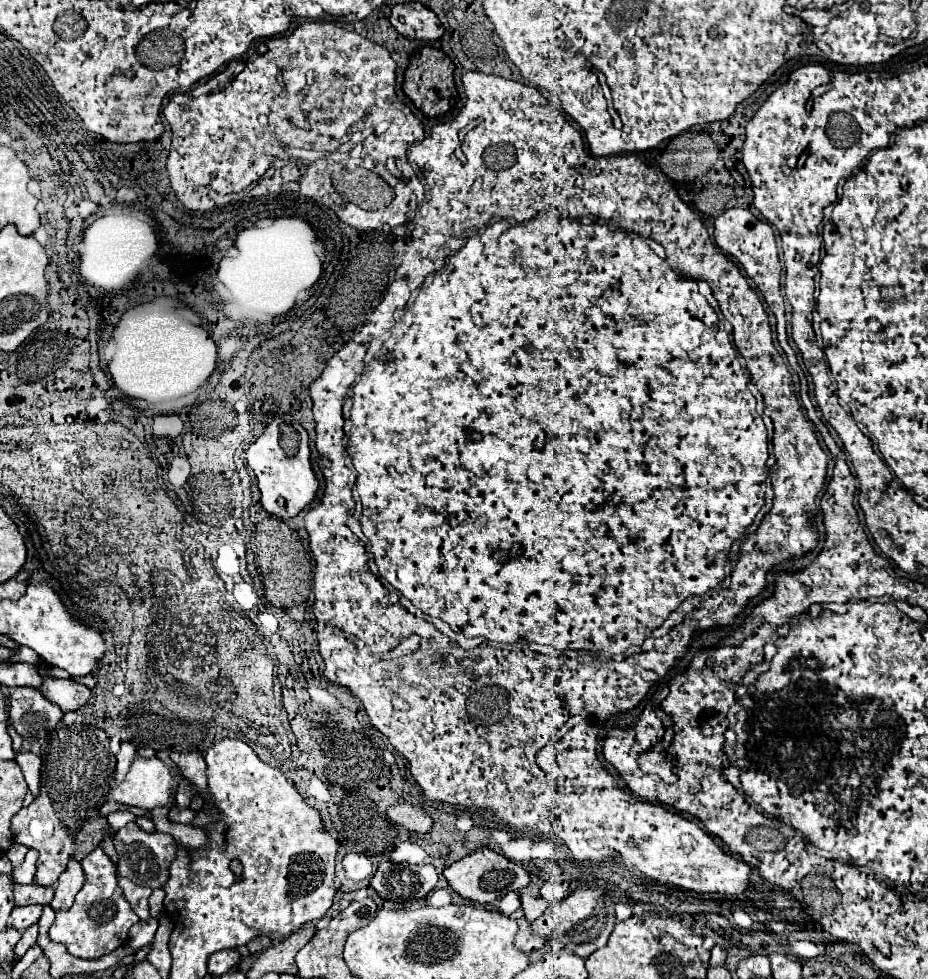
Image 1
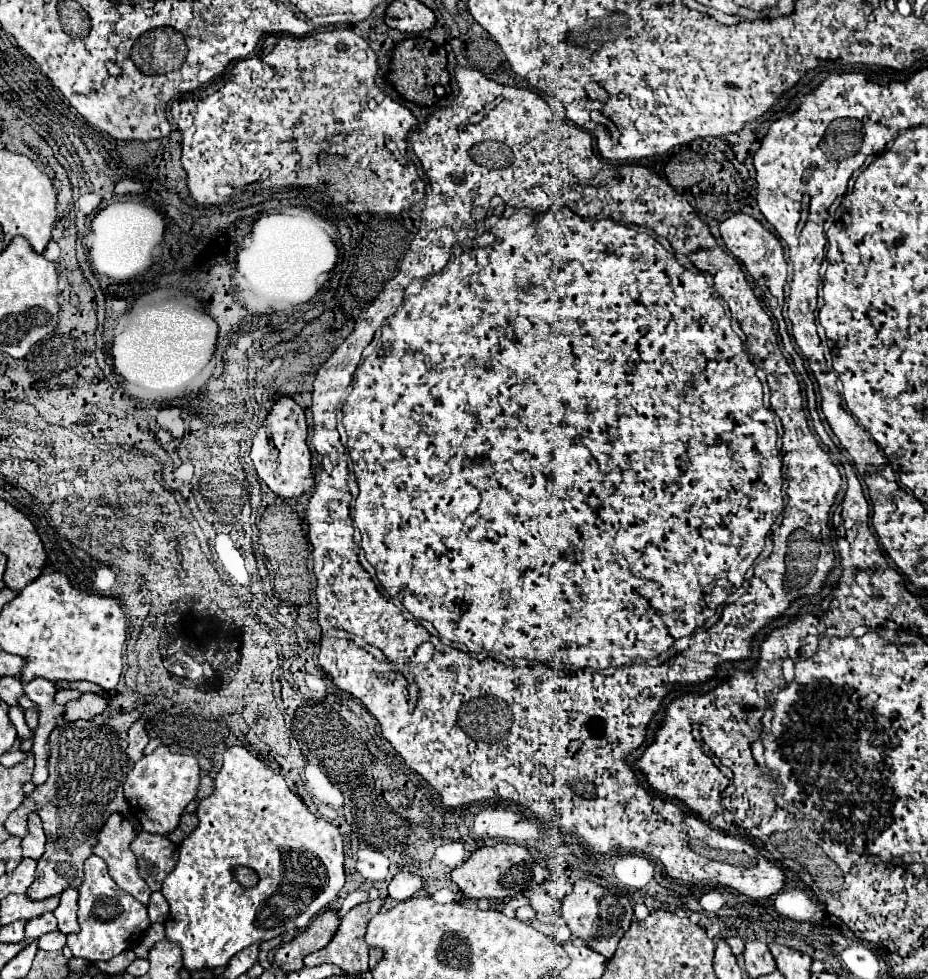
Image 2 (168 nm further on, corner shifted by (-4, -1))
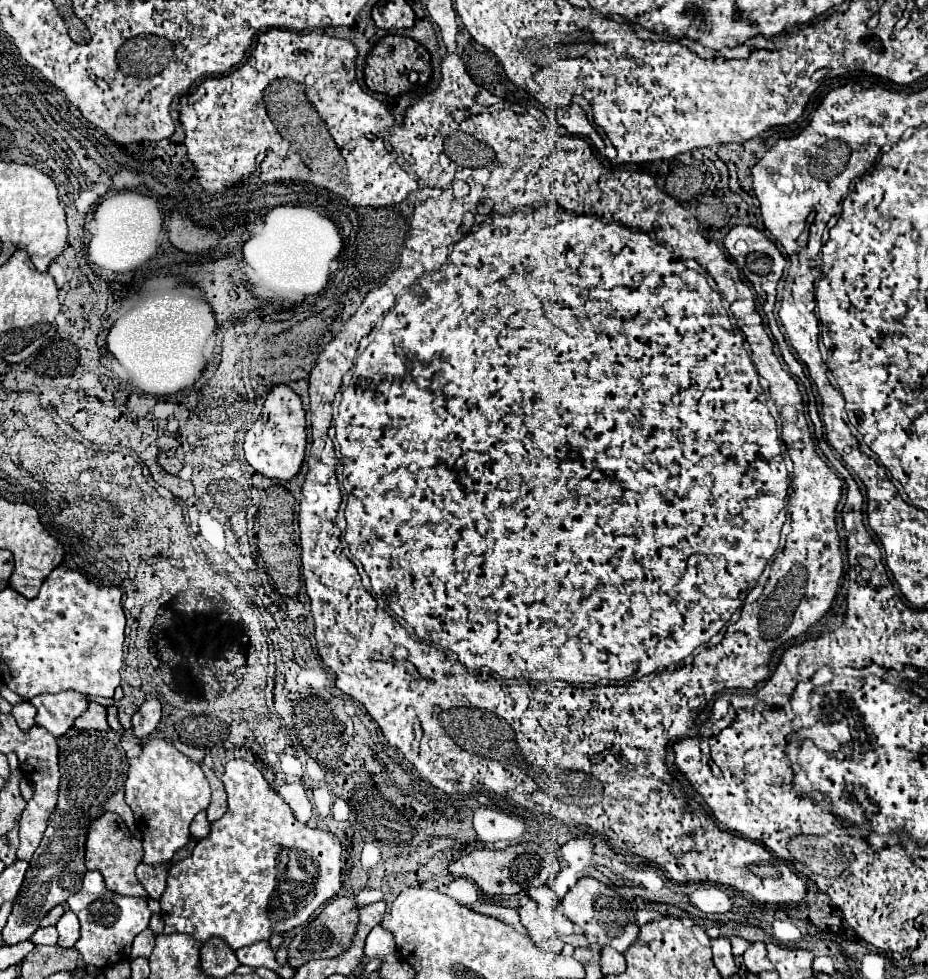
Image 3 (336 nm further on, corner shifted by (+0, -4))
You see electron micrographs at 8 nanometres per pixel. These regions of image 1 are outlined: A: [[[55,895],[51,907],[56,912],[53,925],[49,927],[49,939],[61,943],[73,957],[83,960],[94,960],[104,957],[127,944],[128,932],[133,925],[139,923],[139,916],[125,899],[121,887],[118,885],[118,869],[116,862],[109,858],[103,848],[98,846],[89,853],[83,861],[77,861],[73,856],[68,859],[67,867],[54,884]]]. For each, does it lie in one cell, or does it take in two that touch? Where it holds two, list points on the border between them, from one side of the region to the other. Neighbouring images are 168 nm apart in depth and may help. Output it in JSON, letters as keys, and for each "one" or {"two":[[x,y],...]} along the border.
{"A":{"two":[[80,861],[85,878],[82,886],[72,903],[56,912]]}}

